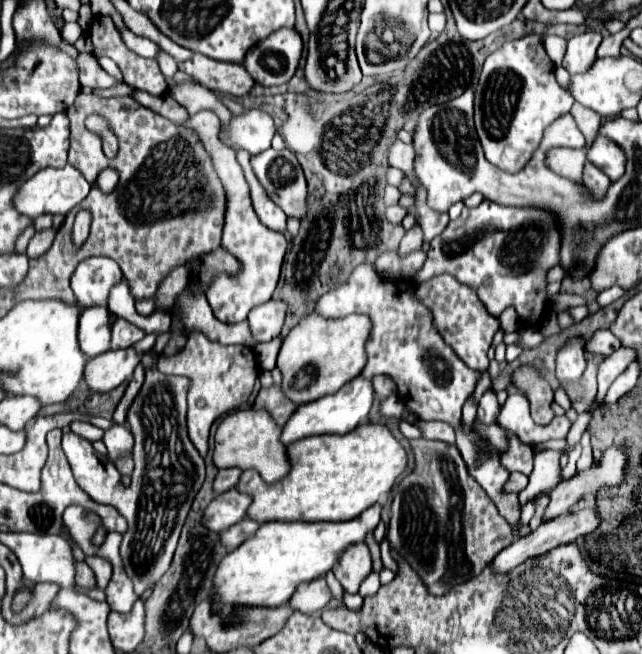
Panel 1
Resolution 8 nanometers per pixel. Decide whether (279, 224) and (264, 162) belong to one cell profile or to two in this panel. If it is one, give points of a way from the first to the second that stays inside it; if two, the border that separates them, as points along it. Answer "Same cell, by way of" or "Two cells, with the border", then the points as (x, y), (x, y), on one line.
Two cells, with the border (251, 156), (251, 167), (254, 174), (258, 177), (259, 183), (266, 189), (267, 195), (270, 195), (270, 198), (287, 214), (287, 217)

